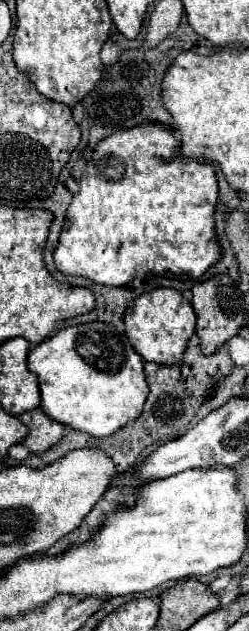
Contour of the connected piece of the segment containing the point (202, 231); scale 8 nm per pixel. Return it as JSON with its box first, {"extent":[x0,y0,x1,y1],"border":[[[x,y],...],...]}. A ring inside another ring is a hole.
{"extent":[53,123,221,287],"border":[[[147,123],[115,131],[95,145],[93,155],[81,175],[79,191],[73,195],[67,209],[59,245],[53,253],[55,267],[63,275],[81,275],[101,285],[123,287],[133,277],[143,279],[149,274],[163,275],[164,271],[201,277],[219,261],[221,251],[215,239],[213,219],[217,203],[215,169],[211,163],[185,159],[178,146],[173,131]]]}

